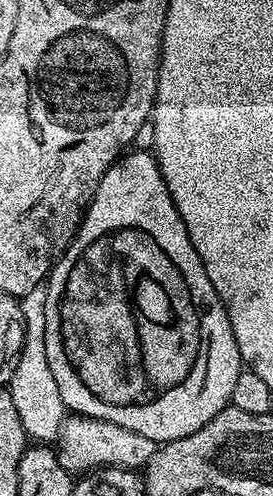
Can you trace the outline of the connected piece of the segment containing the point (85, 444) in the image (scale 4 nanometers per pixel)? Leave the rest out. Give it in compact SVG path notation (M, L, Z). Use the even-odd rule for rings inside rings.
M82 415L66 416L61 425L60 436L55 442L61 466L73 475L85 475L106 467L137 471L152 459L158 448L158 442L147 439L135 431L127 431L110 421L100 421Z

